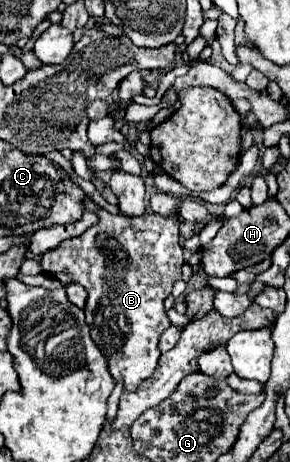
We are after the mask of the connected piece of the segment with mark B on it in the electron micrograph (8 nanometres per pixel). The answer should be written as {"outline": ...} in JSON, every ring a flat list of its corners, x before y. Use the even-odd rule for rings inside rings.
{"outline":[[107,210,99,212,99,222,85,230,81,236,61,242,57,248,41,254,41,268,45,274,57,278,63,284,77,282,87,290,85,320,91,328,91,338,97,348,103,352,109,372,115,374,115,380,123,382,125,392,135,392,143,380,147,380,159,362,159,338,165,328,171,326,163,300,171,294,173,284,181,278,183,266,183,246,179,236,179,218,177,216,125,216,109,214]]}

